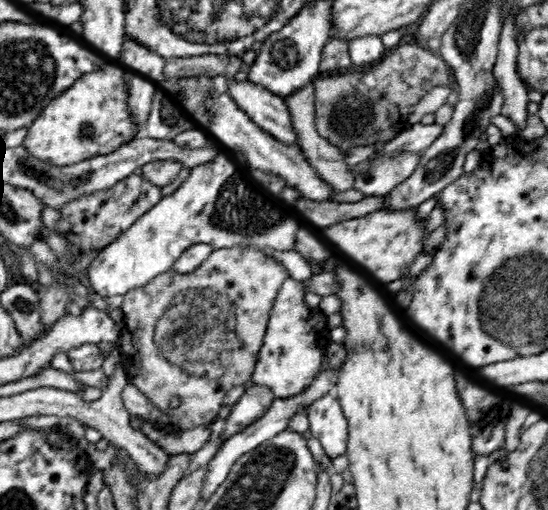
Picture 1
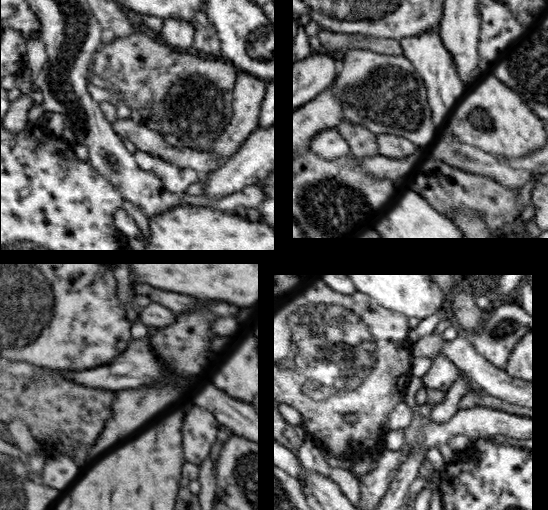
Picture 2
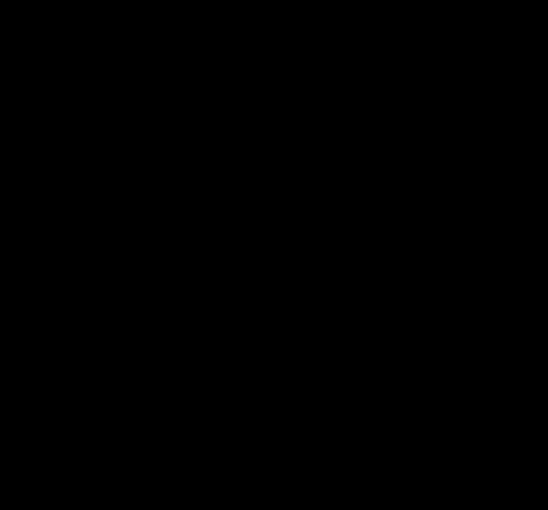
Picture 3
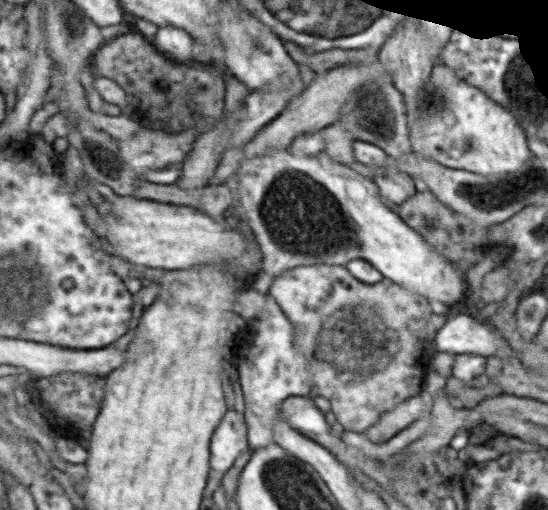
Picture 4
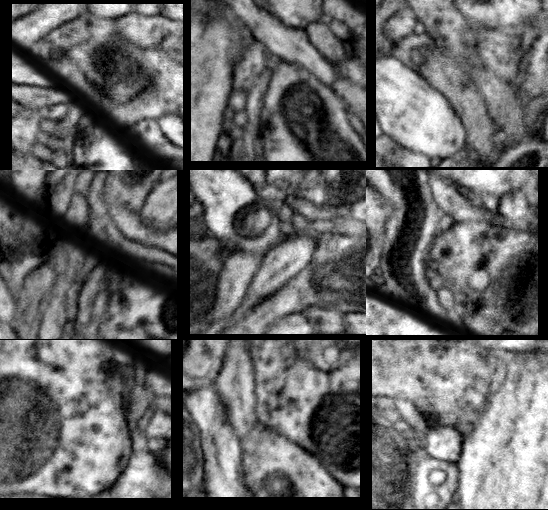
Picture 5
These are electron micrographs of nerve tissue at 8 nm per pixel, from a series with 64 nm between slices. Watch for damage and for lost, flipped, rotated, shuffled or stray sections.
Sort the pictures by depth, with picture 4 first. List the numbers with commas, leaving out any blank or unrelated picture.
4, 1, 2, 5

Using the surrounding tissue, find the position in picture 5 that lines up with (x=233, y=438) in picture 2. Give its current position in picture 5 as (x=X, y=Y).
(x=283, y=68)

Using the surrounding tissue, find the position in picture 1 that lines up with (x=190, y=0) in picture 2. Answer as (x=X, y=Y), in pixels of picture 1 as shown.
(x=355, y=10)

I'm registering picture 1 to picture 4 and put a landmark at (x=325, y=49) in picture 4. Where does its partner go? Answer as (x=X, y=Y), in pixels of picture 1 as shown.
(x=217, y=56)

